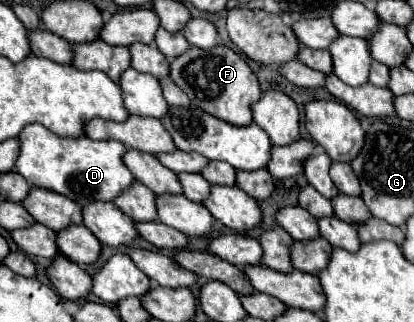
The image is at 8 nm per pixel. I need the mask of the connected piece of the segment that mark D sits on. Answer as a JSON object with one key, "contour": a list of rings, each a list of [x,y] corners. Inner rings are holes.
{"contour":[[[26,125],[22,133],[18,135],[20,141],[20,155],[16,161],[16,171],[32,185],[32,187],[44,187],[50,191],[56,191],[78,205],[86,205],[92,199],[94,201],[114,201],[120,191],[132,185],[134,177],[130,175],[128,167],[122,163],[122,155],[126,147],[120,141],[94,141],[88,137],[80,137],[78,141],[70,141],[70,137],[58,137],[56,133],[50,133],[42,125]]]}

